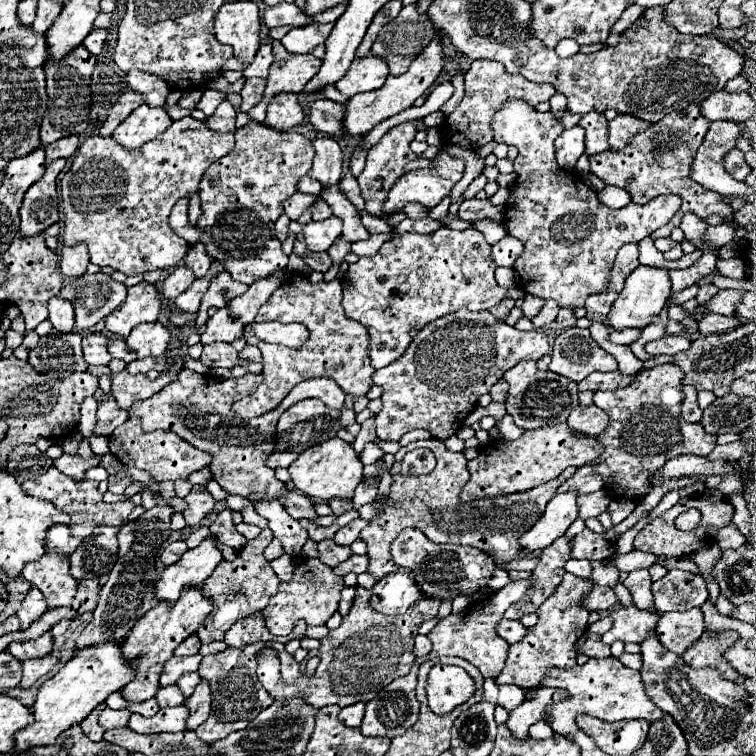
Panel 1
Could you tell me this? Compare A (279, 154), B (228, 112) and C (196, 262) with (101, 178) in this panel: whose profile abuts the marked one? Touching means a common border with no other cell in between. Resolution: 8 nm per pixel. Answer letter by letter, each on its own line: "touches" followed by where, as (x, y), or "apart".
A: touches (215, 161)
B: touches (216, 130)
C: touches (185, 255)

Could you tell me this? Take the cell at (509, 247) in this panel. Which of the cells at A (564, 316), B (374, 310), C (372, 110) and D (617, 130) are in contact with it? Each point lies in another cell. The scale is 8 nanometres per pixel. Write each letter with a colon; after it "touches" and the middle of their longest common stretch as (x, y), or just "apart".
A: apart
B: touches (491, 257)
C: apart
D: apart

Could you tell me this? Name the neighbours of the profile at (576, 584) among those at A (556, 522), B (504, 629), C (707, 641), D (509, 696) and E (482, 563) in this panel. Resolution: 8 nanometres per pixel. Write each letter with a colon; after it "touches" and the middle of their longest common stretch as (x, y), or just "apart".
A: apart
B: touches (521, 639)
C: apart
D: touches (513, 685)
E: apart

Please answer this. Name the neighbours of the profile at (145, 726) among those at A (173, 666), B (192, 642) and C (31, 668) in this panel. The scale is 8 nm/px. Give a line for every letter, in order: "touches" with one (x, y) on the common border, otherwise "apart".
A: apart
B: apart
C: apart

